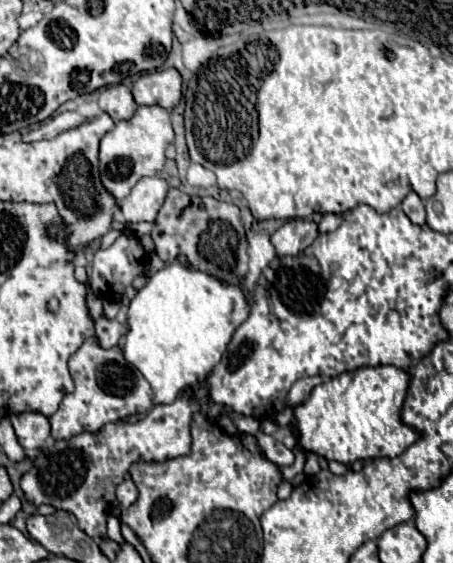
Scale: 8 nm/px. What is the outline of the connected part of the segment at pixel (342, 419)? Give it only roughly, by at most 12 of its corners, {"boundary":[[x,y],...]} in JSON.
{"boundary":[[366,366],[292,408],[300,450],[342,464],[400,456],[408,374]]}

